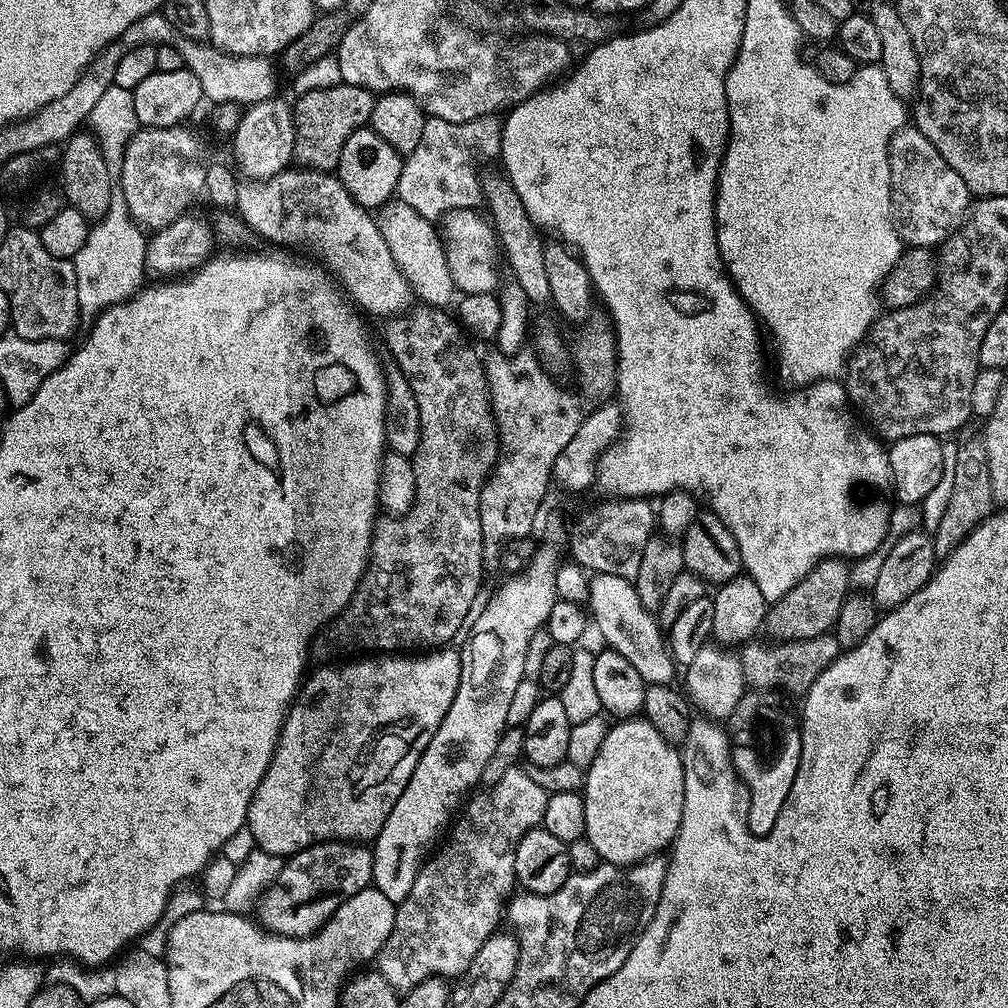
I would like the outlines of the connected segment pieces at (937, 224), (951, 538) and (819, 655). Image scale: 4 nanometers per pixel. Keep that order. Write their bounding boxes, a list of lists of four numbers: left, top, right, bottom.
[[888,126,970,249],[931,435,996,558],[742,634,842,694]]

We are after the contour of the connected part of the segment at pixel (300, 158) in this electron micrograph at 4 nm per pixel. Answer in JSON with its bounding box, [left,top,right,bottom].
[292,82,376,172]

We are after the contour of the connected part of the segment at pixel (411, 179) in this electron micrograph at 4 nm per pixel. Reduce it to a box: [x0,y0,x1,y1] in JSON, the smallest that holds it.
[396,114,503,222]

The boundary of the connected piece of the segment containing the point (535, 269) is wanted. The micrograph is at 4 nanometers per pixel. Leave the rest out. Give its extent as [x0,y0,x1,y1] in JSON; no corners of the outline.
[487,184,551,305]

